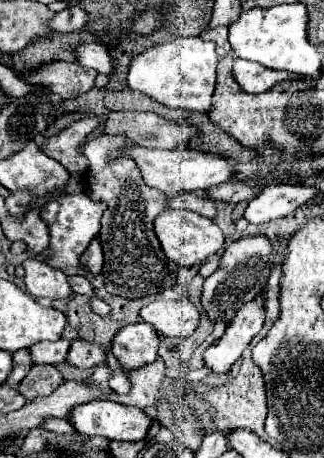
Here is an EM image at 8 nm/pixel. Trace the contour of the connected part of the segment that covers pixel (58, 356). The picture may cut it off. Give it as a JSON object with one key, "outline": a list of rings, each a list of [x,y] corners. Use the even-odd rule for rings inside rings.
{"outline":[[[60,338],[56,342],[38,342],[30,348],[30,358],[32,364],[60,364],[66,360],[70,342],[66,338]]]}

